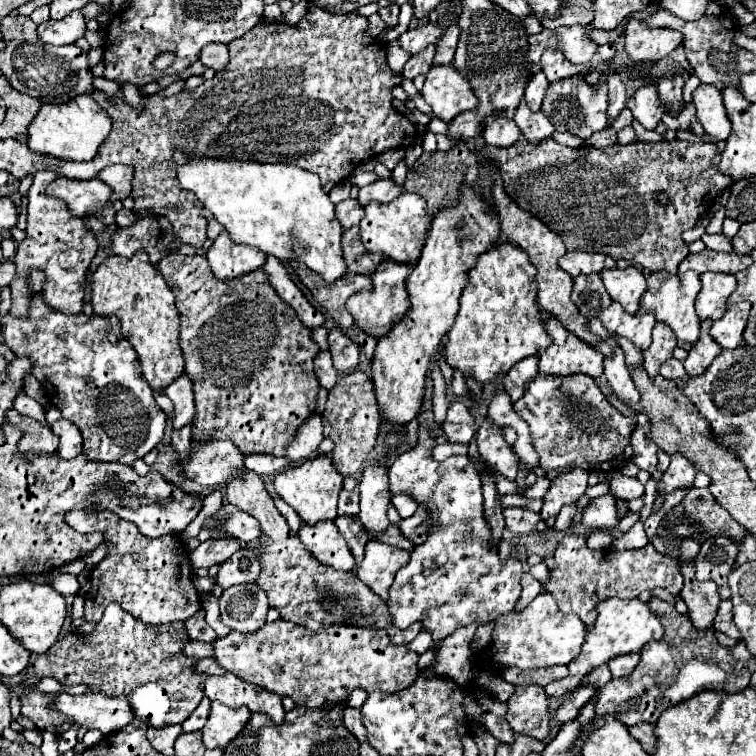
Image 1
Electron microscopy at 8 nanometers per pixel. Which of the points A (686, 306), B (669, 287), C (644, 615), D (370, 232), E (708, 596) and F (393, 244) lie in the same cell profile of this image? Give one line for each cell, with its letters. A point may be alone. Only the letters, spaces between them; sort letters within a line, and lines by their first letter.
A B
C
D F
E

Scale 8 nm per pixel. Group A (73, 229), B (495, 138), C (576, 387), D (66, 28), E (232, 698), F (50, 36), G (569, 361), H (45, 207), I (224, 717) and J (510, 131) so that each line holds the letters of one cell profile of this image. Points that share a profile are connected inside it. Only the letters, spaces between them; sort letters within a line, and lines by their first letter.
A H
B J
C
D F
E
G
I

